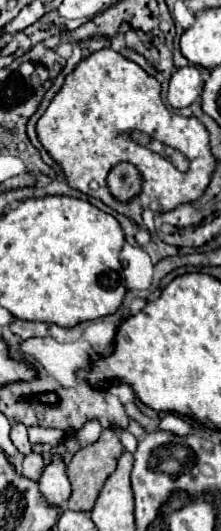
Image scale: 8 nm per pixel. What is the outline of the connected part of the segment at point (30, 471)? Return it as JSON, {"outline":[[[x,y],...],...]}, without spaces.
{"outline":[[[28,454],[22,462],[22,474],[30,480],[38,480],[38,454]]]}

